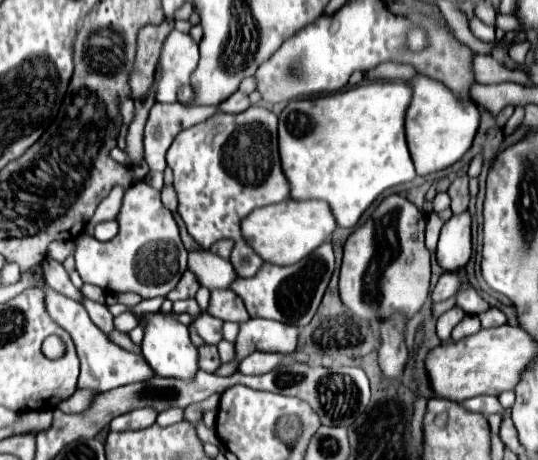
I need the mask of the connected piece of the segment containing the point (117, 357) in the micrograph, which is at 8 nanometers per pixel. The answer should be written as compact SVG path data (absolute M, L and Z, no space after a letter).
M46 283L42 285L44 295L46 295L46 313L50 315L50 319L54 319L54 323L58 323L60 327L64 327L64 331L70 333L76 349L78 349L78 357L80 357L80 379L78 379L78 387L86 387L92 389L96 393L104 393L110 391L114 387L122 387L122 385L130 385L130 383L138 383L142 379L150 379L150 375L154 373L152 367L146 363L144 355L140 353L130 353L124 351L122 347L114 345L88 317L86 309L82 307L82 303L64 297L62 293L46 287Z

